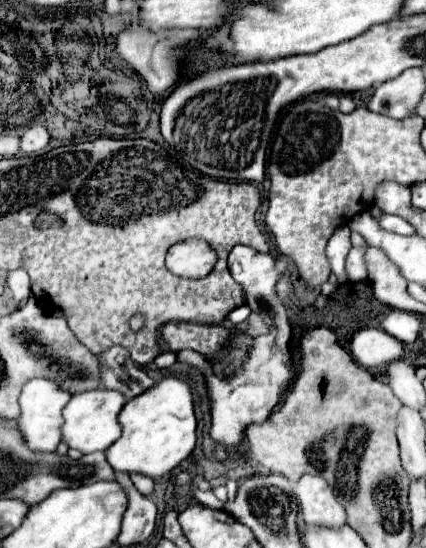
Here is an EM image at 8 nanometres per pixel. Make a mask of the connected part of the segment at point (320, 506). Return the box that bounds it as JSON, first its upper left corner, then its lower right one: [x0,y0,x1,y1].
[295,474,345,528]

